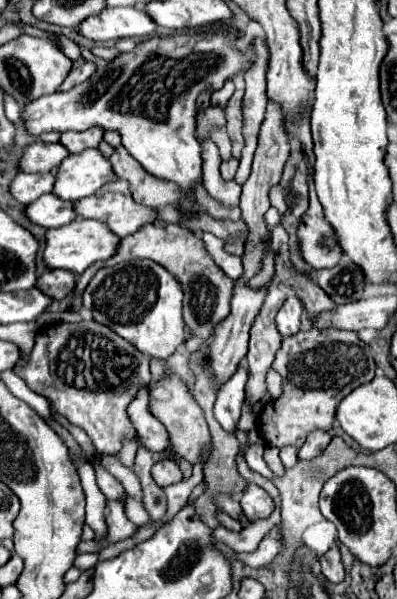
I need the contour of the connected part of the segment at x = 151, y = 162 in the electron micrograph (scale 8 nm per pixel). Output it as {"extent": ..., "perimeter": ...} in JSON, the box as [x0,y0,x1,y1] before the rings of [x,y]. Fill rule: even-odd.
{"extent":[26,26,252,200],"perimeter":[[[228,26],[226,30],[210,30],[210,32],[192,32],[192,34],[172,34],[172,36],[156,36],[140,42],[134,50],[126,54],[118,54],[104,68],[96,70],[88,82],[72,88],[68,92],[40,96],[38,100],[26,106],[26,130],[32,136],[42,132],[82,132],[92,126],[100,126],[104,130],[116,130],[122,138],[122,146],[128,154],[138,160],[150,174],[176,182],[188,196],[194,200],[194,190],[190,184],[202,176],[202,158],[200,146],[194,138],[196,130],[196,98],[200,94],[208,94],[220,90],[226,80],[234,78],[238,72],[246,72],[252,66],[252,56],[234,48],[240,38],[240,30],[236,26]]]}

